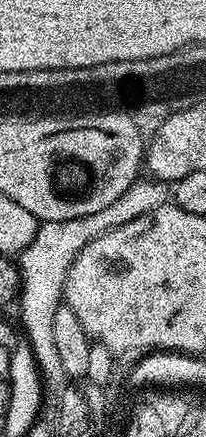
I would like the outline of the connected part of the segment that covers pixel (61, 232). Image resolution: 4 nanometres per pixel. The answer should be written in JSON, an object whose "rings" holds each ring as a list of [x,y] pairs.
{"rings":[[[151,176],[147,177],[140,177],[124,194],[117,196],[113,204],[101,208],[101,212],[89,212],[89,216],[77,216],[77,220],[40,222],[31,243],[17,256],[21,283],[17,307],[19,306],[19,314],[23,317],[21,330],[32,348],[42,385],[48,395],[58,395],[69,382],[65,368],[61,368],[61,359],[53,337],[53,316],[57,316],[57,308],[64,301],[63,285],[69,268],[75,257],[94,238],[121,224],[129,224],[129,220],[145,212],[153,212],[153,208],[162,206],[168,201],[168,183],[158,181]]]}

